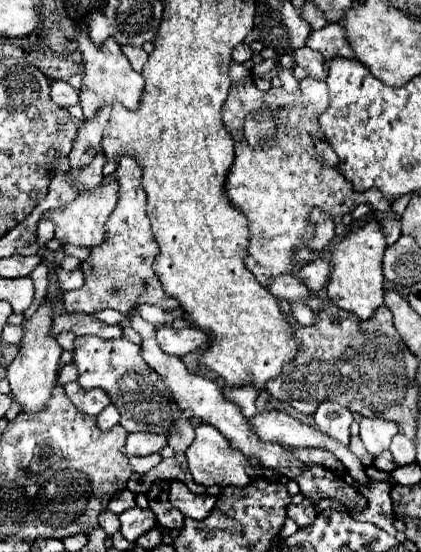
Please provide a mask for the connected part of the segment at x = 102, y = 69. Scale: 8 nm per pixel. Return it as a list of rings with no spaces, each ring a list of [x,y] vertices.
[[[80,23],[78,31],[76,31],[76,41],[78,41],[78,49],[82,53],[82,63],[84,63],[84,85],[80,89],[80,105],[84,109],[84,117],[94,117],[96,111],[102,105],[110,105],[112,101],[120,101],[124,103],[124,107],[128,109],[136,109],[142,89],[144,89],[144,77],[132,69],[132,65],[128,63],[128,57],[124,57],[120,45],[116,45],[116,41],[108,39],[104,41],[100,47],[96,47],[92,43],[92,39],[88,37],[88,25]]]

